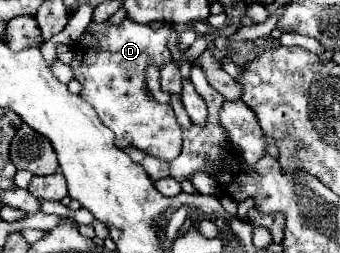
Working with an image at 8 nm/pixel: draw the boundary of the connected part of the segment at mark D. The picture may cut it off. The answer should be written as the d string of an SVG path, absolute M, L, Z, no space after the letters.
M124 18L120 24L110 24L110 20L92 20L82 40L74 44L74 62L70 66L74 78L84 84L82 98L96 110L102 124L116 134L118 148L134 146L170 162L182 150L182 128L176 122L172 106L156 102L146 86L146 68L150 64L172 62L166 38L168 24L162 22L138 24Z

